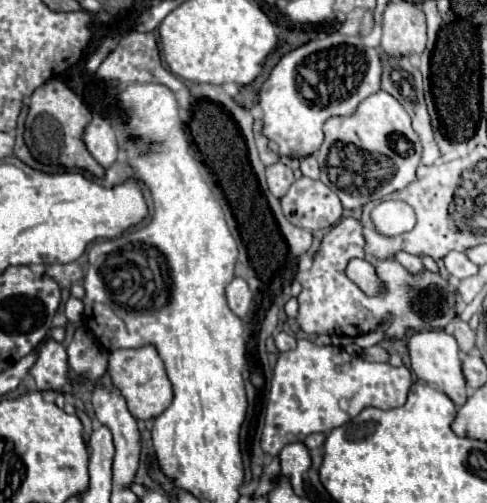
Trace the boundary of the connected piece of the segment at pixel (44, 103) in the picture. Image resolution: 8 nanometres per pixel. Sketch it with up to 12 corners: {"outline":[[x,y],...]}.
{"outline":[[59,78],[31,96],[37,160],[103,176],[83,142],[89,108]]}

